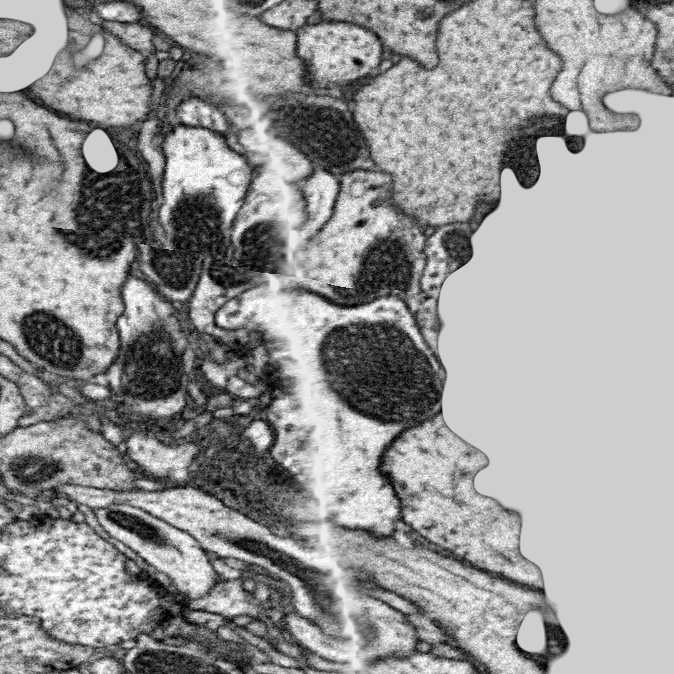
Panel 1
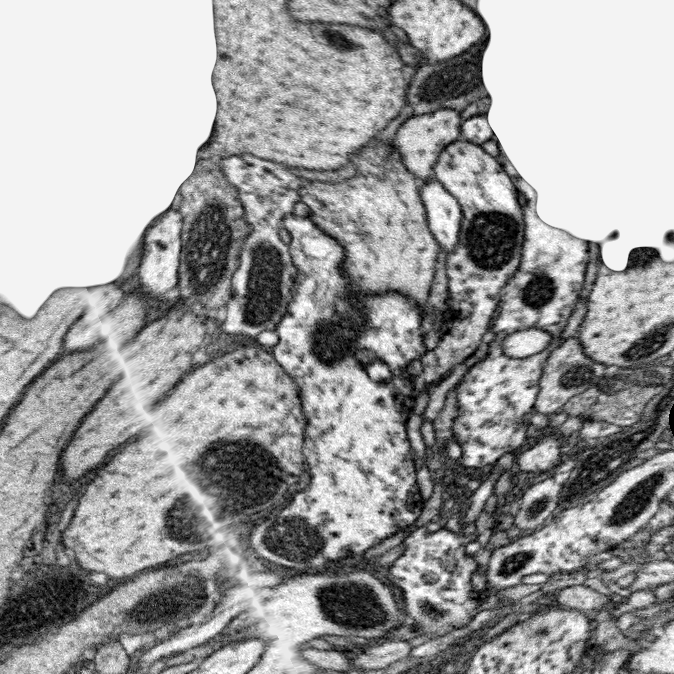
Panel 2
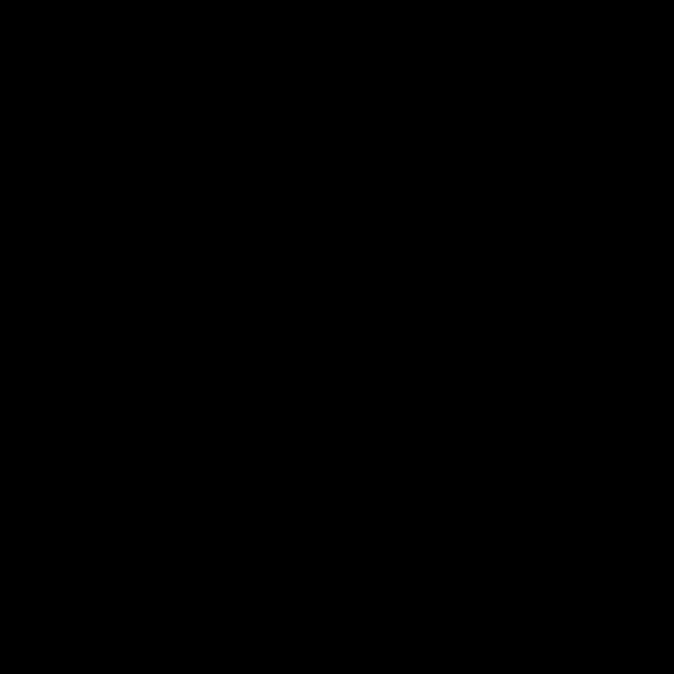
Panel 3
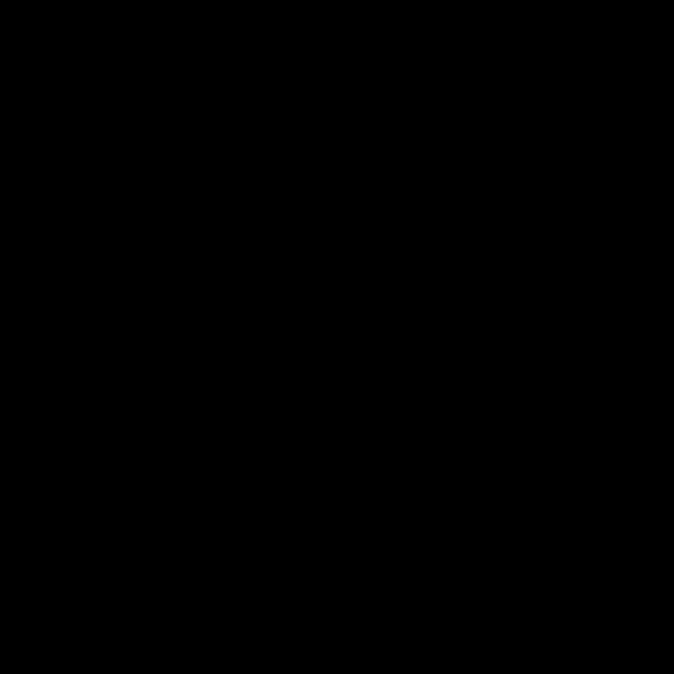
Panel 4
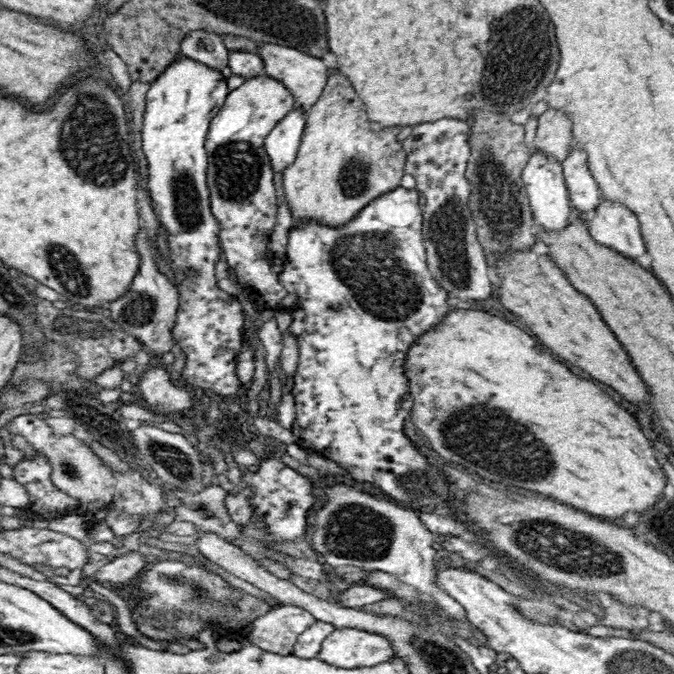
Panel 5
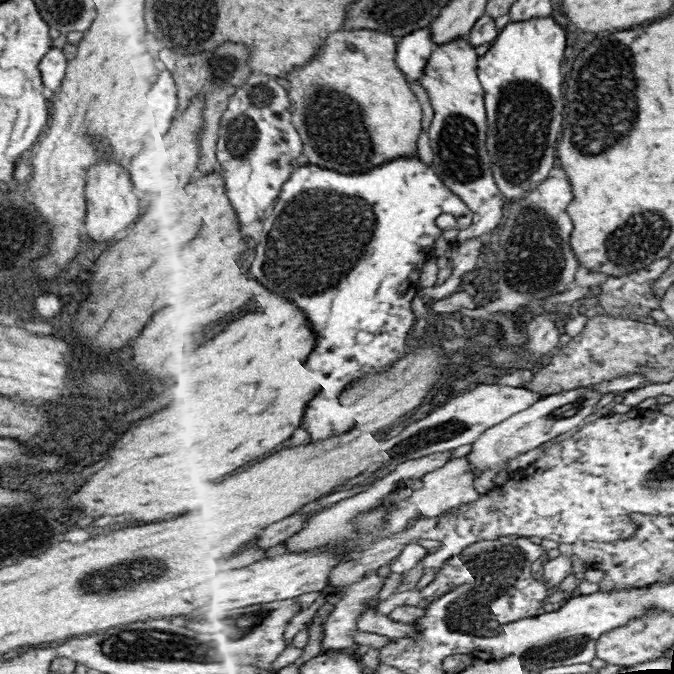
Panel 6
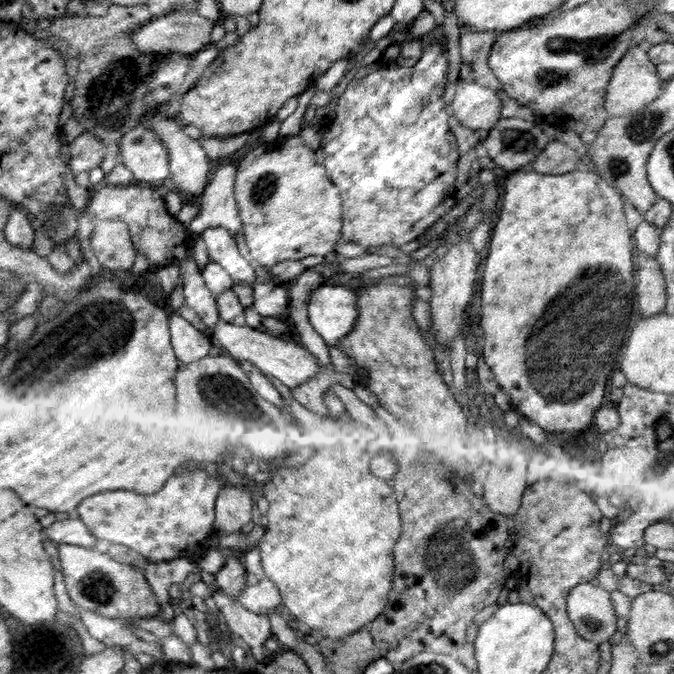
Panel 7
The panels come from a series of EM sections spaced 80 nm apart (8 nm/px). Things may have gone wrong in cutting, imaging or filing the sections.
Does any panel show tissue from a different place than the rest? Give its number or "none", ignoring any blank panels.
7

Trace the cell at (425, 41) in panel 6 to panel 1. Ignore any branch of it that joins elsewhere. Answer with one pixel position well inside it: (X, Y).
(322, 188)

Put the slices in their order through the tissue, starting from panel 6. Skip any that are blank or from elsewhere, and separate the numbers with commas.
6, 1, 5, 2

